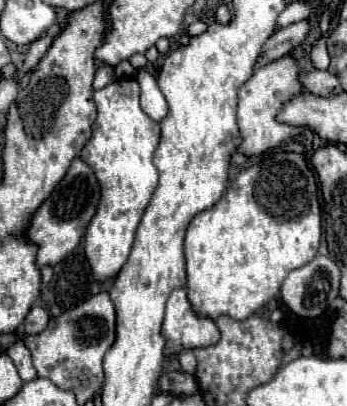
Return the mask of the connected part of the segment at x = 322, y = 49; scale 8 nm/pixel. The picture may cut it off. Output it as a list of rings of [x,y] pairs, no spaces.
[[[326,35],[321,37],[314,44],[310,59],[313,67],[319,70],[327,70],[330,65],[330,57],[326,47]]]

